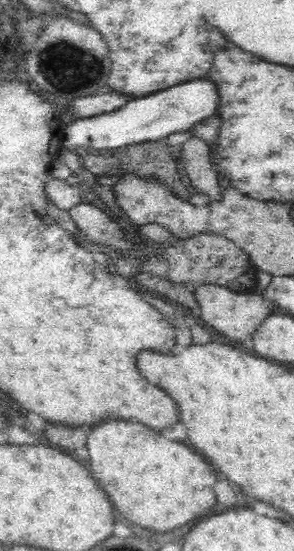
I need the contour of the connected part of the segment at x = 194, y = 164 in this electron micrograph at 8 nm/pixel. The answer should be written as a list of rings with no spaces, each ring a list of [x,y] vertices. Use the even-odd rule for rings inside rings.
[[[195,136],[182,145],[180,167],[184,167],[190,185],[195,191],[206,194],[211,201],[221,200],[223,185],[219,182],[215,170],[211,168],[209,146]]]

